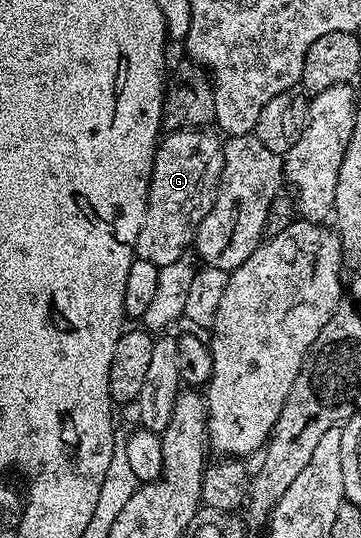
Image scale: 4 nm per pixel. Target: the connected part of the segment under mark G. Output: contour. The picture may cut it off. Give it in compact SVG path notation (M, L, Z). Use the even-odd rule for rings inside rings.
M180 127L172 131L169 137L167 134L157 144L150 183L148 184L146 219L142 223L142 231L138 231L134 253L139 260L154 263L159 269L174 263L174 259L189 252L190 246L196 240L198 227L210 211L216 198L216 186L220 184L220 176L224 166L224 147L221 138L215 132L212 132L213 134L208 132L212 131L205 131L203 128L185 129Z

